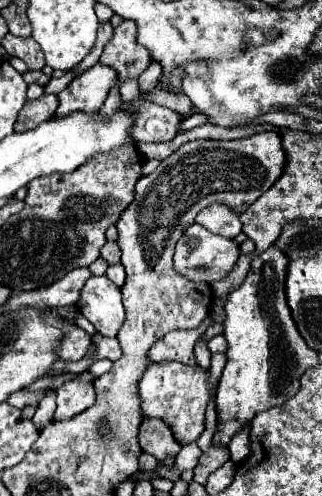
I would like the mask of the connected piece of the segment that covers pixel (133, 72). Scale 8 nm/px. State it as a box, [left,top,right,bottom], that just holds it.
[100,20,152,90]

